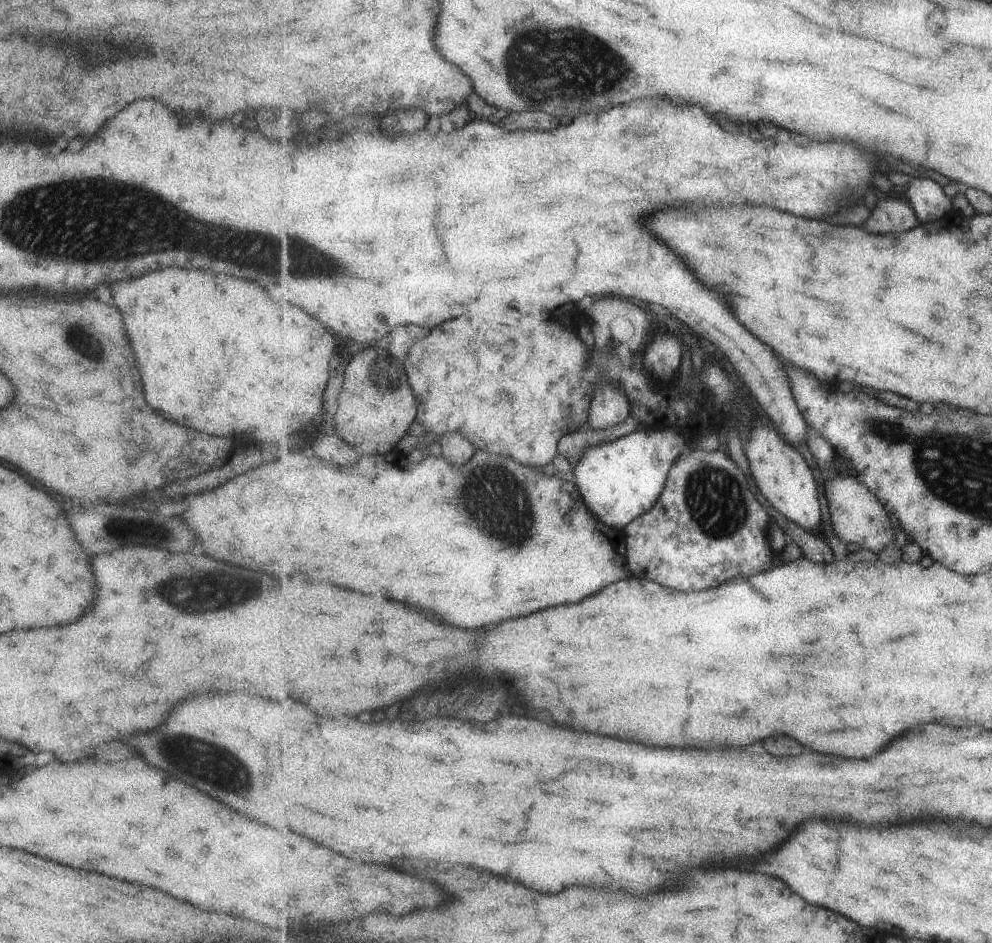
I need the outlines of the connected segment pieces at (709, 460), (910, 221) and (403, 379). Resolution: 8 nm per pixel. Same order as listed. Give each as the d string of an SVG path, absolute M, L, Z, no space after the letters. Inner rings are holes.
M689 448L675 461L655 508L626 526L626 557L630 570L639 578L685 592L717 588L727 580L755 576L772 567L776 554L769 547L771 540L767 530L770 522L771 514L757 500L745 472L741 472L741 468L727 454Z
M885 198L875 206L871 218L863 224L865 230L887 234L887 232L905 232L919 226L919 218L911 203L903 202L899 198Z
M365 348L353 356L347 370L351 372L343 384L339 410L336 412L339 436L347 442L349 430L349 444L357 448L361 456L389 452L405 436L417 416L417 400L407 380L405 366L401 360L391 356L387 349ZM389 370L397 372L389 374Z

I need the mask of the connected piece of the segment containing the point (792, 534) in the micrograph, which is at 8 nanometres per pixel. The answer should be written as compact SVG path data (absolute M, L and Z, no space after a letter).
M787 521L785 531L787 540L794 540L804 550L807 558L819 564L829 564L835 560L831 545L823 542L823 537L819 532L811 532L797 523Z

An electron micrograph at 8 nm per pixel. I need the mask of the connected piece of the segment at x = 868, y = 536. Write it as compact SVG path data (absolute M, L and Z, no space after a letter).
M851 476L824 483L825 497L829 502L829 513L832 517L834 533L847 544L855 542L861 548L871 550L875 554L883 552L895 540L895 528L886 511L886 506L879 497L869 490L861 481Z

